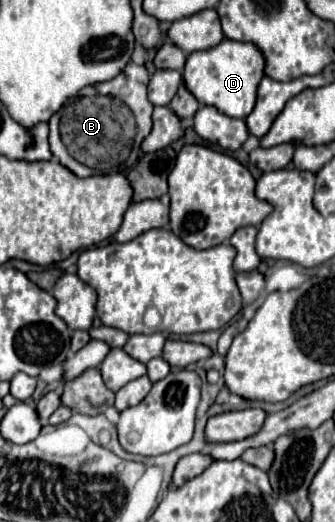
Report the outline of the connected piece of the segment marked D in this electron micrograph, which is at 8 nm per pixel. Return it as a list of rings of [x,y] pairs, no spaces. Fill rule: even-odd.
[[[224,39],[212,49],[194,51],[188,55],[184,67],[184,83],[202,105],[212,105],[218,111],[224,111],[224,115],[246,119],[254,109],[256,89],[264,77],[264,67],[266,59],[254,43]]]

